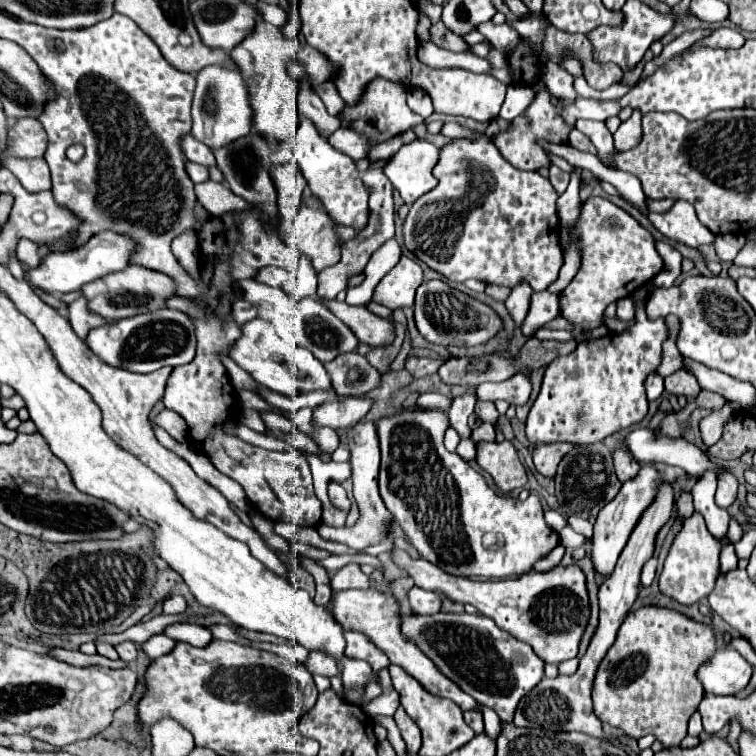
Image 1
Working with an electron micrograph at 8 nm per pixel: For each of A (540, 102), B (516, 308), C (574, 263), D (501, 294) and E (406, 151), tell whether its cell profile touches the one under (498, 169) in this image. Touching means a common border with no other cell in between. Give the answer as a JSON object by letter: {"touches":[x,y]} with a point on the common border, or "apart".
{"A":{"touches":[506,161]},"B":{"touches":[525,281]},"C":{"touches":[559,270]},"D":{"touches":[496,284]},"E":{"touches":[434,176]}}

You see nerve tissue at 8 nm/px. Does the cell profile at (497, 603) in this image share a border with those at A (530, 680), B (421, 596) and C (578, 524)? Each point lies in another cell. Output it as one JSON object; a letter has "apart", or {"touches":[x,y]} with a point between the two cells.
{"A":{"touches":[513,636]},"B":{"touches":[429,590]},"C":"apart"}

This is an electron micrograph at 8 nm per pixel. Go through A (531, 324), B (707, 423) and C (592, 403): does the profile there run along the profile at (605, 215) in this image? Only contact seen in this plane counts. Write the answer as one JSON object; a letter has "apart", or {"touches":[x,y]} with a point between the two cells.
{"A":{"touches":[559,304]},"B":"apart","C":{"touches":[640,286]}}

